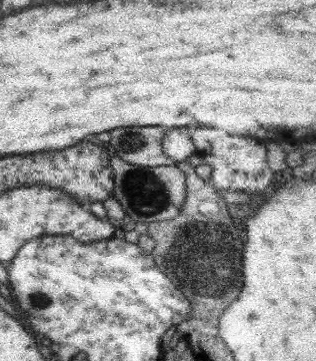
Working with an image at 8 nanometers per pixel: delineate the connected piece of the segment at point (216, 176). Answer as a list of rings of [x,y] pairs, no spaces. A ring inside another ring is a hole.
[[[193,128],[190,133],[194,142],[195,154],[203,163],[209,165],[209,182],[218,190],[229,192],[247,192],[261,196],[271,187],[273,171],[266,164],[266,148],[256,139],[227,134],[220,128]]]

